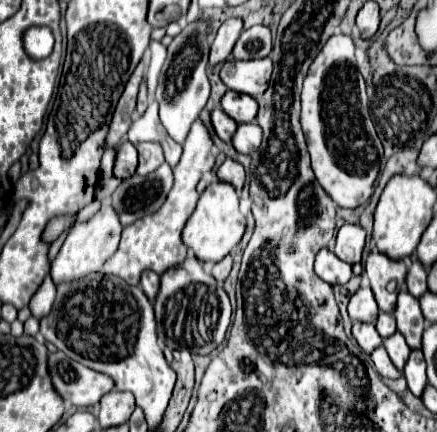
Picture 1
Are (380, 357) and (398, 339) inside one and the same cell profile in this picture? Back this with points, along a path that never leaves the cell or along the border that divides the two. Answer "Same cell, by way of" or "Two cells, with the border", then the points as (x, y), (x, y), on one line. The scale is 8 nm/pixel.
Two cells, with the border (383, 345), (386, 347), (386, 350), (390, 355), (390, 360), (392, 360), (394, 366), (396, 366), (396, 368), (401, 373), (403, 373)

